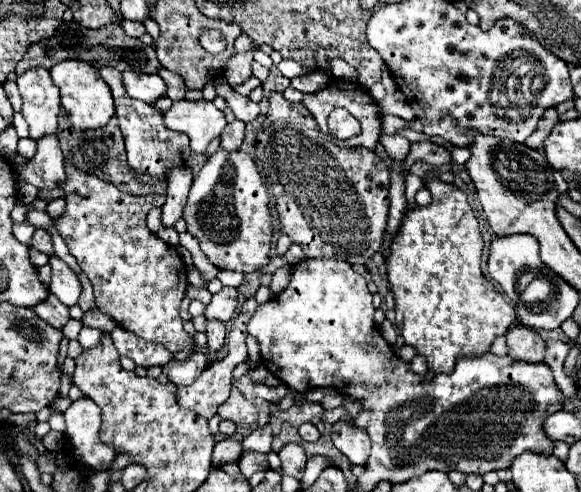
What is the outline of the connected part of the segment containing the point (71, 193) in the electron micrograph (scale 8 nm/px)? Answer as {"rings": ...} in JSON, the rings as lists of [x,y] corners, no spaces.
{"rings":[[[65,158],[65,182],[61,184],[61,190],[65,192],[63,198],[67,202],[65,212],[55,218],[55,228],[59,230],[61,238],[65,240],[69,252],[77,260],[81,272],[89,278],[93,284],[93,294],[95,294],[95,304],[97,308],[111,316],[123,330],[135,332],[135,336],[143,340],[151,340],[157,344],[163,344],[171,352],[193,352],[195,350],[195,340],[183,330],[183,322],[179,318],[179,304],[185,298],[187,292],[187,268],[185,262],[181,260],[179,252],[159,240],[155,234],[149,232],[145,218],[151,208],[157,208],[165,202],[163,194],[147,194],[147,196],[133,196],[127,192],[121,192],[115,188],[111,182],[101,180],[93,174],[85,174],[71,160]]]}

